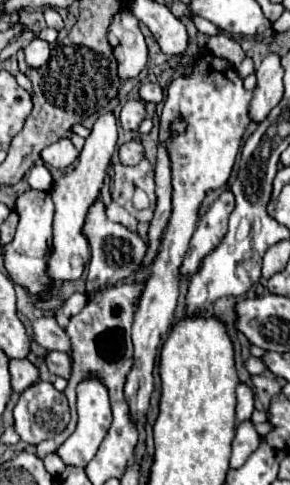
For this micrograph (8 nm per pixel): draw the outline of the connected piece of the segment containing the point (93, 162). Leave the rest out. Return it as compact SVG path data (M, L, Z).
M104 114L96 120L92 126L90 136L86 138L86 144L80 152L78 166L72 172L66 172L60 180L54 182L50 196L56 204L56 216L54 216L54 238L52 238L52 254L48 258L48 276L62 284L68 280L76 280L82 276L88 260L90 260L90 244L84 236L84 222L88 216L90 206L100 198L100 190L104 186L106 170L110 166L110 158L116 152L116 140L118 140L118 126L114 114Z

